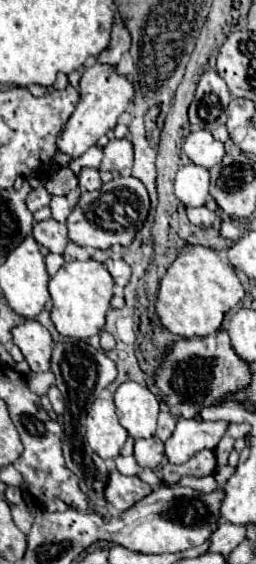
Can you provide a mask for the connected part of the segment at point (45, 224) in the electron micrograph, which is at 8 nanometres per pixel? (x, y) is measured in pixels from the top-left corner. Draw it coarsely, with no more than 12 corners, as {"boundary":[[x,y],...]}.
{"boundary":[[55,219],[35,223],[33,237],[51,253],[63,253],[67,227]]}

